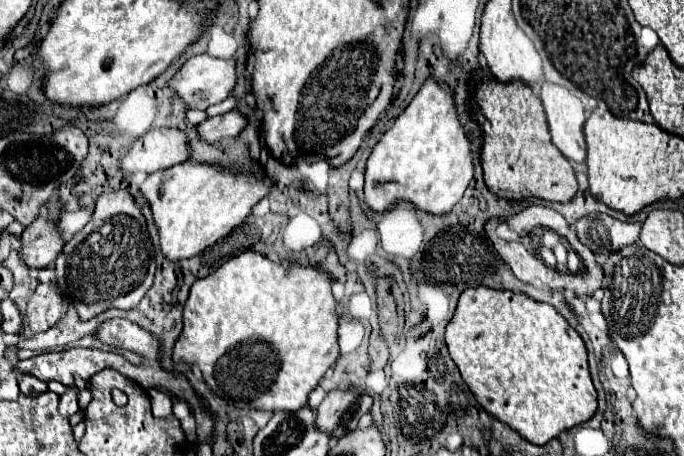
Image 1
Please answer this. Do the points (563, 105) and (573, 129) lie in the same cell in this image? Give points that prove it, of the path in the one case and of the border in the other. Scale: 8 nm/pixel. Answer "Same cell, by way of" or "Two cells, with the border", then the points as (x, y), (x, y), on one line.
Same cell, by way of (567, 117)

